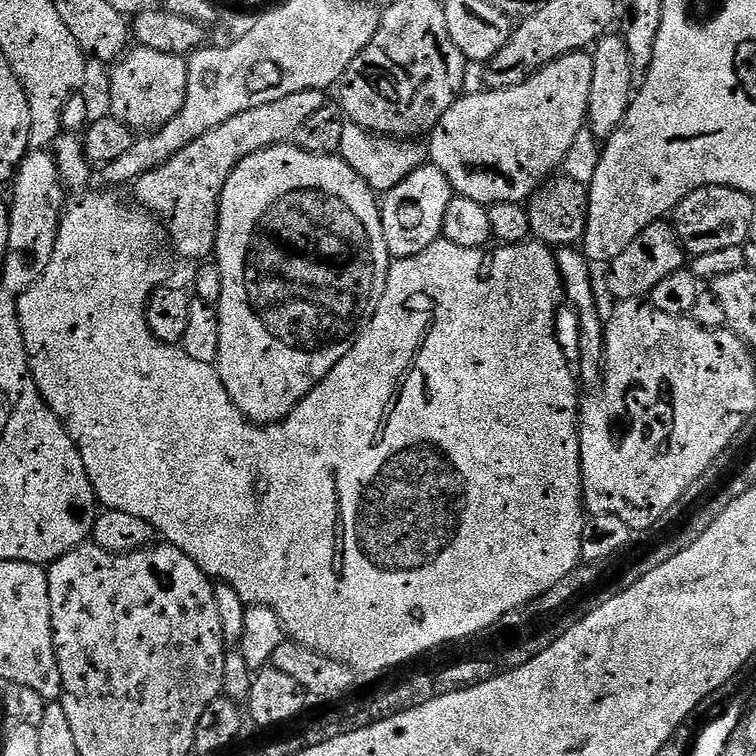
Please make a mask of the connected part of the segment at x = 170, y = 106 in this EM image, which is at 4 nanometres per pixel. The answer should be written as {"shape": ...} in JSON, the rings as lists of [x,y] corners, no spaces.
{"shape":[[[132,46],[111,65],[110,71],[111,115],[131,130],[141,128],[144,131],[141,133],[155,133],[166,126],[166,122],[182,110],[182,102],[186,102],[188,61],[183,56]]]}

